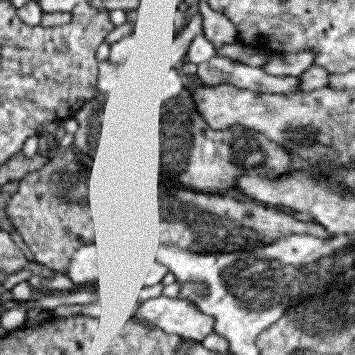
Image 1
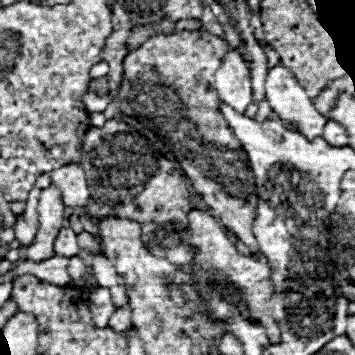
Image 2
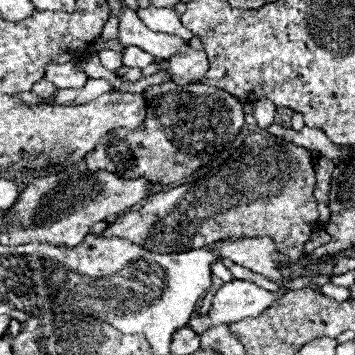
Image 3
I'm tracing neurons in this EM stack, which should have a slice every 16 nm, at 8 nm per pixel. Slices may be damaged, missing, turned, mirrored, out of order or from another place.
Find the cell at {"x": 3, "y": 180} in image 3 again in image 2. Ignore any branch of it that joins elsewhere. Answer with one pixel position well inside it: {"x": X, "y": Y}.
{"x": 228, "y": 346}

